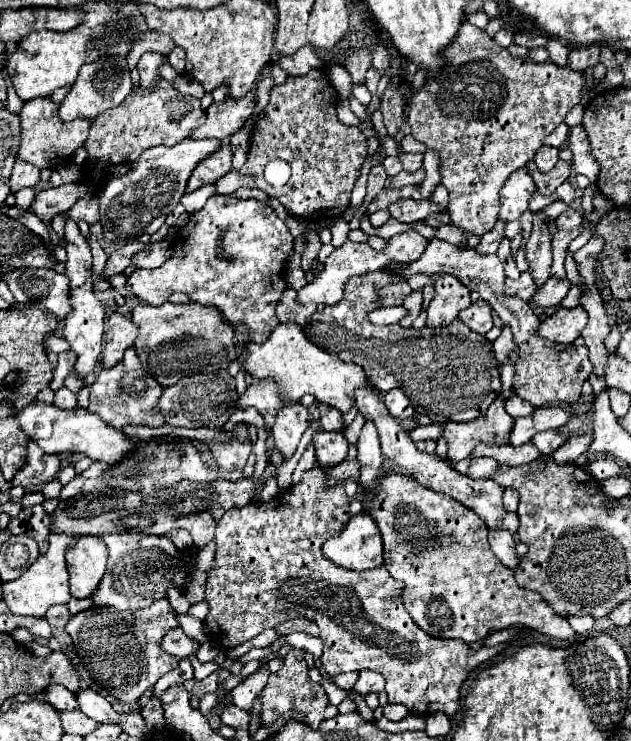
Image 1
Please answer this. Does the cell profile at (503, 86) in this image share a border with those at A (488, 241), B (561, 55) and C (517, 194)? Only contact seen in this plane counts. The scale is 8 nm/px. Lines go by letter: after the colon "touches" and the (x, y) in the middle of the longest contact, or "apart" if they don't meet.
A: touches (490, 230)
B: touches (558, 64)
C: touches (502, 186)

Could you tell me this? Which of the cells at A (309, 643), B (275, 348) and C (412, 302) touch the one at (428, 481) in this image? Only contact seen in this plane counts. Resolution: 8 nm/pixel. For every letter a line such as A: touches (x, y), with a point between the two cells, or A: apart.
A: apart
B: touches (356, 389)
C: apart

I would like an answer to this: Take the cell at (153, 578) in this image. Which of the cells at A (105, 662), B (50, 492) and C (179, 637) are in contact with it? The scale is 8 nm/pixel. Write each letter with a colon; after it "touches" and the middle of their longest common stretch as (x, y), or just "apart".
A: touches (128, 609)
B: apart
C: apart

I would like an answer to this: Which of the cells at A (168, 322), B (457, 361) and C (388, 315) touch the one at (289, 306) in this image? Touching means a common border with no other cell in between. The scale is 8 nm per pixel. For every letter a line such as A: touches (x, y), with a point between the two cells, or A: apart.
A: apart
B: touches (309, 318)
C: apart

